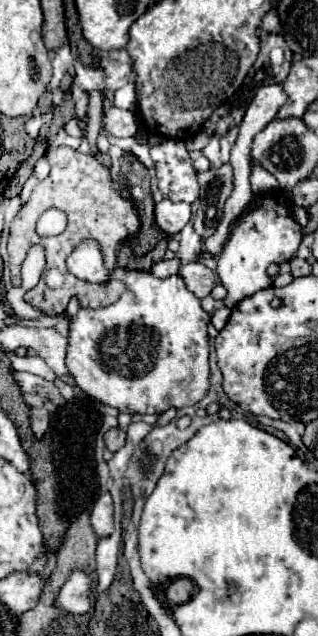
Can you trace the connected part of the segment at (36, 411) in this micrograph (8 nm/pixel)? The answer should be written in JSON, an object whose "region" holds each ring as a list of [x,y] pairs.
{"region":[[[30,406],[30,428],[36,438],[42,438],[50,426],[50,412],[46,408]]]}

